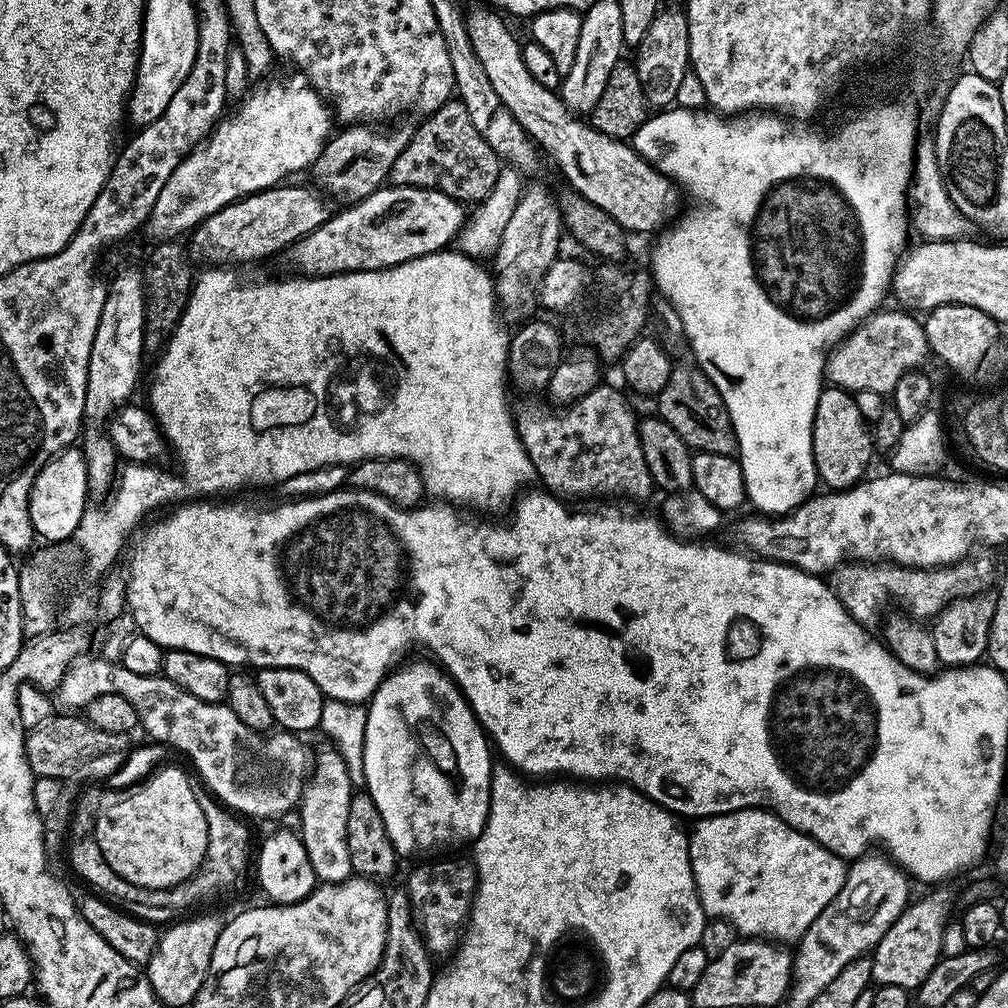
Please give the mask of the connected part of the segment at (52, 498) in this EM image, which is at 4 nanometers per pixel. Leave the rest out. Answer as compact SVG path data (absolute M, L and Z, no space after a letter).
M76 446L65 448L63 452L44 463L32 483L28 513L33 533L39 539L41 536L42 539L48 540L44 542L71 541L74 530L78 530L78 522L82 522L82 514L89 504L88 471L83 451Z

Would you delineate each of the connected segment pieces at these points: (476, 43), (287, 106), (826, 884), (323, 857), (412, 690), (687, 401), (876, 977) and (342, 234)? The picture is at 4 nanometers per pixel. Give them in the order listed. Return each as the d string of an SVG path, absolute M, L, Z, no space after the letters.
M485 6L485 8L478 9L477 12L469 11L466 19L474 54L478 58L478 62L482 62L482 67L490 77L490 82L494 85L494 94L498 94L498 98L502 98L502 102L506 102L506 110L510 110L510 114L514 114L516 121L524 127L524 131L532 137L533 141L543 151L545 148L556 159L561 172L568 179L567 187L571 191L586 198L586 202L594 202L594 206L606 210L606 214L610 214L610 218L614 218L614 222L618 222L628 234L652 231L655 233L661 227L659 224L663 220L671 221L677 215L676 207L680 204L680 196L682 197L681 189L667 176L663 176L654 165L645 162L631 143L610 138L592 127L591 123L584 121L583 124L580 121L583 119L577 118L569 112L568 107L564 105L563 100L553 89L542 86L542 82L533 78L530 70L526 70L526 62L522 62L521 41L518 42L512 37L511 30L504 25L505 17L503 15L497 14L491 7Z
M299 70L293 73L270 81L265 88L253 87L203 143L180 161L174 174L166 178L166 186L162 186L152 207L150 225L156 238L183 237L183 232L191 233L222 206L251 192L275 188L303 168L311 169L333 131L334 116L312 81Z
M743 808L717 816L701 816L688 832L688 849L692 877L700 905L709 917L717 916L737 928L744 938L759 938L773 942L799 941L810 922L834 902L848 877L845 857L835 856L806 833L794 830L781 816L762 808Z
M327 746L320 753L315 753L314 767L307 777L304 793L300 796L300 841L306 846L310 866L314 866L317 881L326 884L337 884L353 875L350 862L350 846L346 846L346 814L354 795L354 782L346 770L335 747Z
M423 659L412 660L409 664L401 663L399 666L393 667L384 677L384 681L376 687L376 693L366 704L368 717L366 718L366 742L364 743L363 783L366 785L368 795L374 798L374 806L378 806L378 810L382 814L382 822L386 822L386 834L396 848L397 857L400 858L440 854L445 850L456 850L452 848L460 848L463 844L471 845L482 834L482 830L486 826L490 806L490 786L494 767L494 761L492 761L494 752L490 747L490 741L484 729L480 727L480 723L476 721L476 715L472 713L468 700L461 694L460 688L453 682L451 676L431 659Z
M695 362L677 363L669 376L668 385L658 395L658 414L696 452L733 455L737 451L736 435L730 422L730 414L720 397L720 391L710 382L707 374Z
M936 886L929 892L932 893L921 900L913 899L894 922L894 926L890 926L886 934L882 934L882 938L872 949L872 979L877 985L902 986L915 990L922 982L926 982L926 974L930 974L930 970L934 970L934 966L940 961L945 951L944 927L948 924L952 900L954 904L954 892L952 896L948 886Z
M405 184L382 186L374 194L349 203L337 211L318 230L306 234L291 244L286 256L292 259L293 269L305 276L337 276L343 272L369 272L379 268L392 268L402 262L410 262L419 256L447 249L455 241L466 219L463 203L433 188L411 188Z

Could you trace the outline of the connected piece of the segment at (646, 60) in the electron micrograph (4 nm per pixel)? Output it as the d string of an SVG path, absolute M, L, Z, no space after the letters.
M665 7L650 25L650 34L642 38L639 48L634 52L634 63L642 90L649 105L656 110L664 110L675 105L678 85L682 78L690 75L688 63L688 17L683 11Z

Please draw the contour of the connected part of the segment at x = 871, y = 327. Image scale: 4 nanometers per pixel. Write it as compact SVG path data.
M904 310L884 311L873 312L829 351L824 361L824 374L831 387L853 394L860 391L890 394L902 374L917 371L923 365L920 363L929 359L923 323Z

